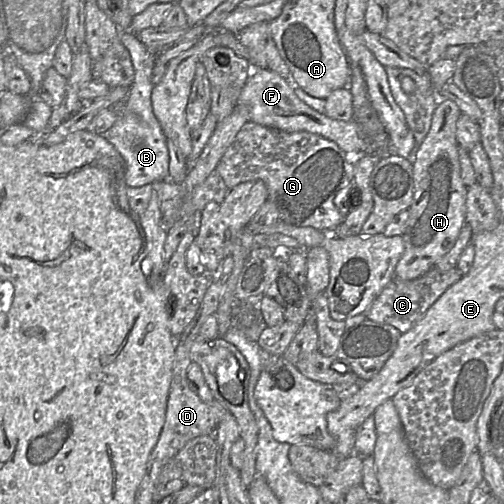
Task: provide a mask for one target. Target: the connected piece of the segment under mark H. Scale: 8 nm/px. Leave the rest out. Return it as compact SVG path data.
M447 98L438 99L431 127L419 145L413 161L414 195L408 207L409 218L401 237L404 251L393 280L413 280L433 268L454 246L466 222L468 186L477 183L468 151L456 138L456 123L462 112Z

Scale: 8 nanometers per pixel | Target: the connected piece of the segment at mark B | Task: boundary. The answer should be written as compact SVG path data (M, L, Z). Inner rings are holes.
M123 32L122 42L131 52L134 62L134 80L124 104L115 104L110 107L119 111L119 118L112 128L101 134L110 142L122 156L125 165L125 183L128 187L142 187L149 183L169 177L169 151L167 138L156 118L151 95L155 87L151 80L151 72L154 66L154 57L149 50L140 43L134 32Z

